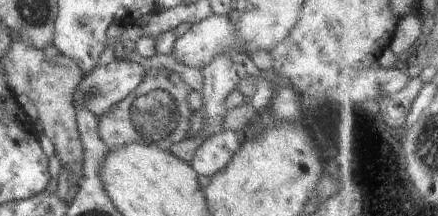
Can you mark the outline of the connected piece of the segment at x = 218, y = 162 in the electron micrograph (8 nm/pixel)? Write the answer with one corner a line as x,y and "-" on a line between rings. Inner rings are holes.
221,129
203,142
189,164
198,175
211,178
233,159
241,140
240,133

